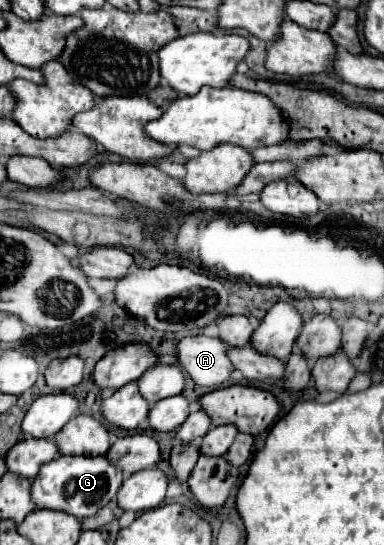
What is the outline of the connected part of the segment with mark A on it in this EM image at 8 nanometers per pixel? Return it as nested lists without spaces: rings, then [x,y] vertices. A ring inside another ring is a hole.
[[[205,334],[187,336],[177,342],[177,352],[183,370],[199,386],[219,386],[235,372],[235,366],[227,356],[229,344],[221,338]]]

